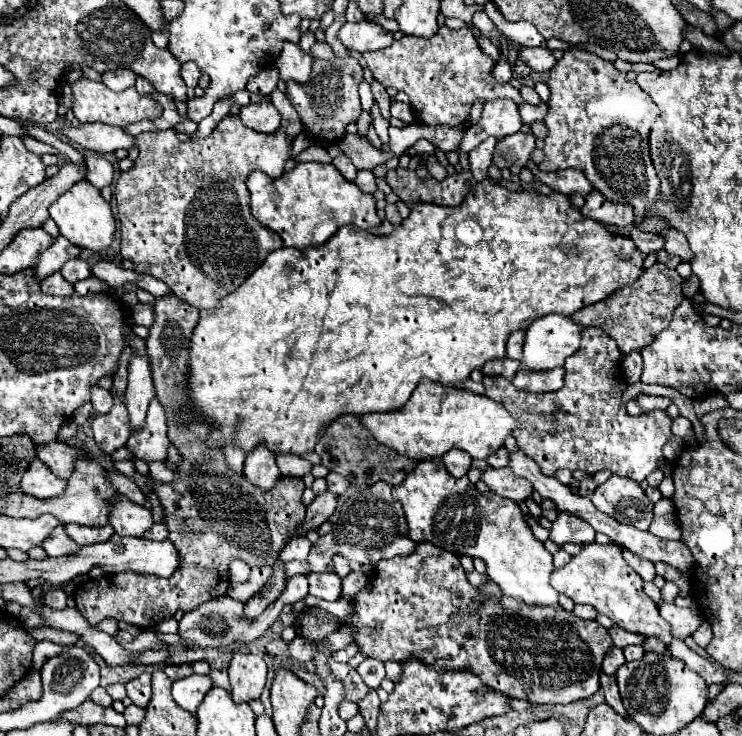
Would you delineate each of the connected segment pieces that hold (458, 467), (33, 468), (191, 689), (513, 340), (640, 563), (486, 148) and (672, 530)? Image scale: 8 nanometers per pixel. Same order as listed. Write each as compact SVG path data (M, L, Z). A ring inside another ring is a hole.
M451 449L449 453L445 453L445 455L441 457L441 461L443 461L445 469L447 469L453 477L463 477L463 475L469 471L469 467L471 467L471 457L469 457L469 453L459 451L459 449Z
M33 459L29 469L25 471L25 477L21 479L21 489L27 495L33 495L37 499L51 499L59 497L67 487L67 479L57 477L41 459Z
M193 675L193 677L187 677L187 679L173 681L171 695L173 695L173 701L177 705L187 709L189 713L195 713L197 707L201 705L201 701L203 701L205 693L211 687L213 687L213 683L207 675Z
M515 331L515 333L509 337L509 341L507 341L507 357L509 357L509 359L521 359L523 341L525 341L525 333L523 333L523 331Z
M623 547L623 557L625 557L625 561L629 561L629 565L643 577L643 581L653 581L653 577L655 577L655 567L653 567L653 563L651 563L649 559L643 559L643 557L631 553L631 551L625 549L625 547Z
M487 137L487 141L483 141L481 145L477 145L471 153L469 153L469 165L471 165L471 173L477 181L483 181L487 177L487 169L491 165L491 155L495 149L497 139L495 137Z
M669 515L669 517L655 517L651 527L649 527L649 533L653 533L659 539L681 539L679 521L673 515ZM661 525L669 525L669 527L661 527Z

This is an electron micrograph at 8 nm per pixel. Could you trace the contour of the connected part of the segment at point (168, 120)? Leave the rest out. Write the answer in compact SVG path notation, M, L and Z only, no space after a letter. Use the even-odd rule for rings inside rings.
M155 91L151 97L155 97L157 103L163 107L163 115L157 117L157 119L153 119L153 121L141 121L141 123L129 125L129 127L127 127L129 133L139 135L139 133L143 133L143 131L163 131L163 129L173 129L173 127L181 121L181 115L177 113L177 109L175 109L175 105L173 105L173 101L171 101L169 97L165 97L165 95L157 93L157 91Z

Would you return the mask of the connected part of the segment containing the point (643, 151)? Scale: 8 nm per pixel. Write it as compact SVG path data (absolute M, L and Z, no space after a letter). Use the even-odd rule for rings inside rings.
M571 49L557 61L549 77L549 111L545 117L547 137L545 137L545 159L539 163L541 171L559 171L559 169L581 169L591 185L613 203L625 203L635 209L635 223L643 223L647 209L655 205L659 193L659 177L655 173L651 155L649 155L649 133L653 121L659 117L659 109L651 97L641 91L637 83L625 81L625 75L613 67L611 61L597 57L595 53Z

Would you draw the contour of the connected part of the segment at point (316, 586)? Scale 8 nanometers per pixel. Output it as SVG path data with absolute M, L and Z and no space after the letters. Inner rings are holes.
M309 573L309 593L313 597L335 601L341 595L341 577L337 573Z

